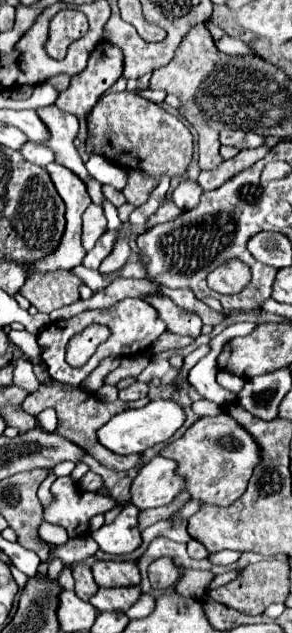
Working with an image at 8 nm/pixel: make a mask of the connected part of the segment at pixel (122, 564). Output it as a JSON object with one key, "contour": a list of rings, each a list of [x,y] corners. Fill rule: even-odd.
{"contour":[[[137,559],[95,561],[91,565],[91,571],[99,587],[129,587],[129,585],[139,585],[141,581]]]}

